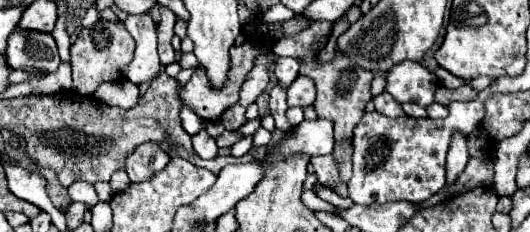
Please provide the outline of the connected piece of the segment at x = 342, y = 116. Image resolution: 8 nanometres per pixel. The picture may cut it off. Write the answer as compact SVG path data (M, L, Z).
M320 21L320 23L314 23L312 27L304 29L300 35L294 35L294 37L284 37L280 39L272 51L278 55L278 57L298 57L302 61L302 67L300 67L300 73L314 79L316 83L316 101L314 101L314 109L316 109L316 115L320 119L328 119L334 123L334 139L336 143L348 143L352 141L352 131L356 127L356 123L360 121L360 117L364 115L364 107L366 107L366 101L372 99L370 95L370 81L372 81L372 73L370 71L364 71L360 67L356 67L346 55L340 55L336 53L336 59L330 61L330 63L324 63L324 65L318 65L314 61L314 53L310 51L312 49L312 43L326 35L328 31L332 29L332 23L326 23L326 21Z

